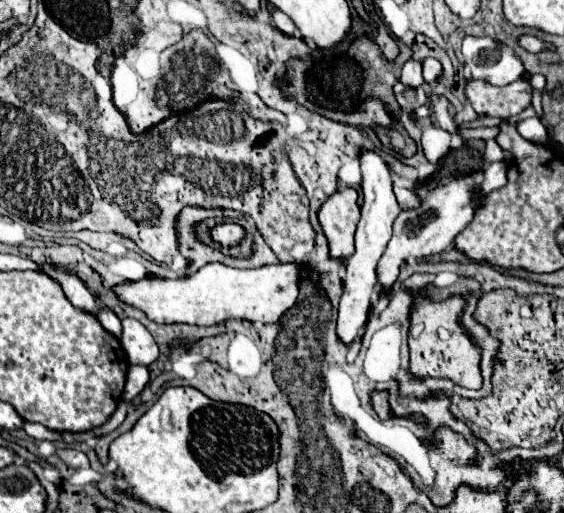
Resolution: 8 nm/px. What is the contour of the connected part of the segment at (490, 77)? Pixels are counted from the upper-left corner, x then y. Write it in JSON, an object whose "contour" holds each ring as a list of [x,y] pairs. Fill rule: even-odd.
{"contour":[[[466,36],[462,42],[462,56],[474,80],[506,86],[522,78],[522,60],[510,46],[498,40]]]}

